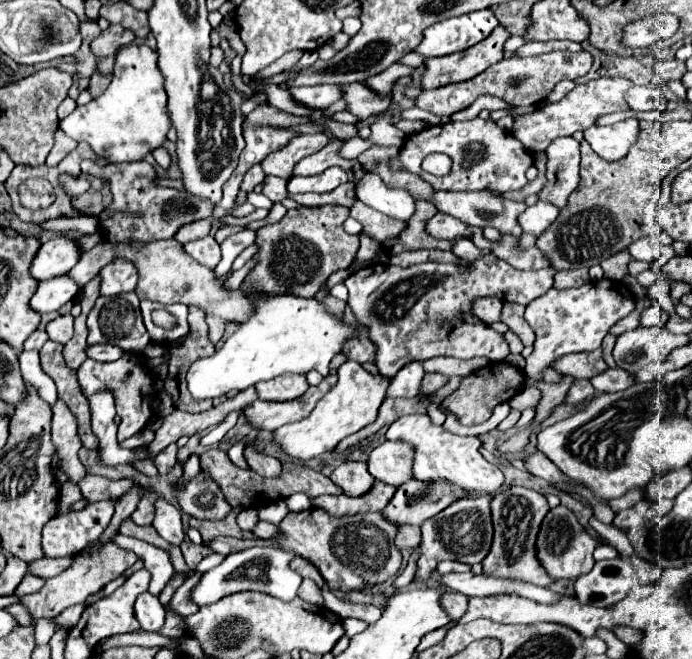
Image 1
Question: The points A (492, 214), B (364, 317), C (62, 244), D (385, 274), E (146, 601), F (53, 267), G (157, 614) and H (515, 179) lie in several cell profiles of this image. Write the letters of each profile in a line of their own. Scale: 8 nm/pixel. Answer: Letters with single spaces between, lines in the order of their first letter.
A
B D
C F
E G
H

